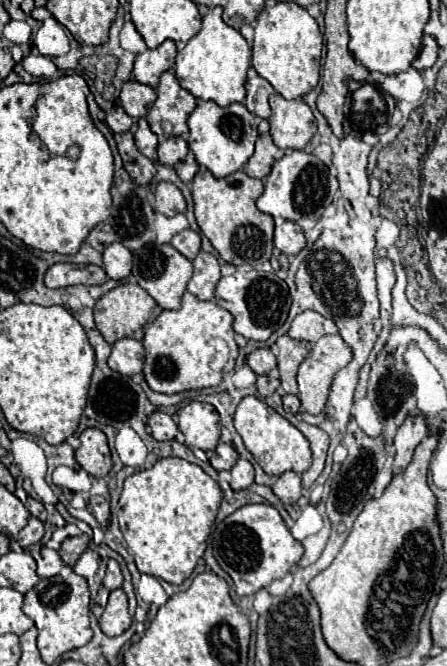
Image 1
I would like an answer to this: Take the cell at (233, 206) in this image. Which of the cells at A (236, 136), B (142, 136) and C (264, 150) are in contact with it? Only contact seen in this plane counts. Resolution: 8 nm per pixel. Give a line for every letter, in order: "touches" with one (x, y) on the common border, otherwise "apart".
A: touches (218, 177)
B: apart
C: touches (251, 176)

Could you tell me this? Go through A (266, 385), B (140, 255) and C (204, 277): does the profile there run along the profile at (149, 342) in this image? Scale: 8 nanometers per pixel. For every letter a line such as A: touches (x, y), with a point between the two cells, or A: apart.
A: apart
B: touches (180, 304)
C: touches (197, 298)

